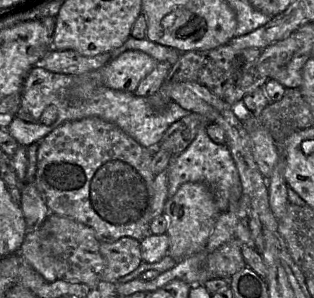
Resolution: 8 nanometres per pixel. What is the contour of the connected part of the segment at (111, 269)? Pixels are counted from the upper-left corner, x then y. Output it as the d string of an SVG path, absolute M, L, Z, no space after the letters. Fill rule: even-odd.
M121 237L114 242L101 242L99 246L105 260L101 280L117 281L135 270L142 262L140 241L131 237Z

